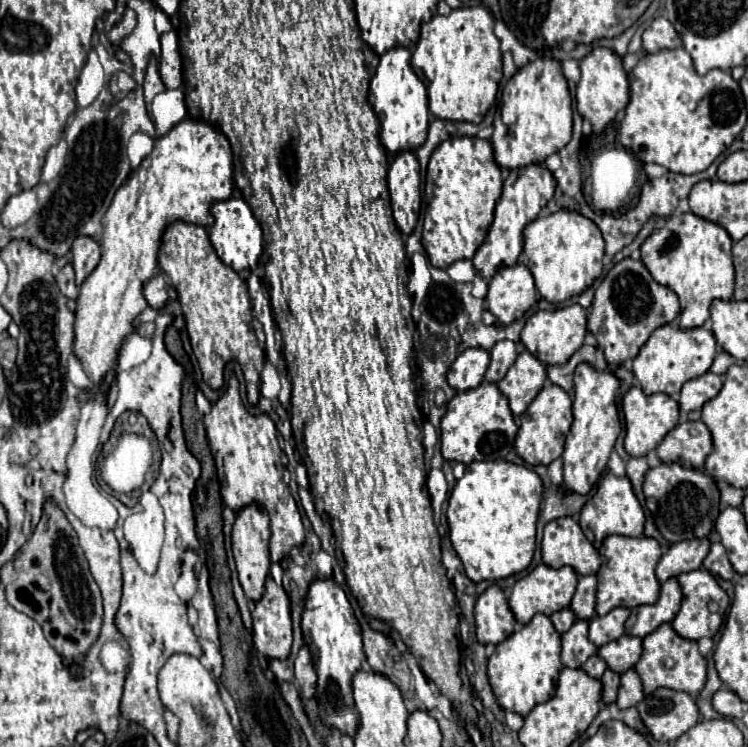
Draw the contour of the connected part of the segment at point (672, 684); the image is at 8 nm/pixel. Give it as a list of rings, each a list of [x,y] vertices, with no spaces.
[[[671,623],[657,627],[643,639],[643,655],[637,661],[635,669],[641,675],[645,693],[653,693],[653,689],[657,687],[669,687],[669,689],[681,689],[689,695],[697,695],[707,681],[707,661],[699,653],[697,641],[677,635]]]

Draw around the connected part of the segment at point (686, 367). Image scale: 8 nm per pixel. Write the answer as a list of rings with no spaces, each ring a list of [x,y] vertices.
[[[667,323],[657,327],[653,335],[647,339],[647,343],[639,349],[637,357],[633,359],[633,373],[639,379],[645,393],[677,395],[685,381],[709,371],[715,357],[715,349],[715,337],[705,327],[679,329],[673,323]]]

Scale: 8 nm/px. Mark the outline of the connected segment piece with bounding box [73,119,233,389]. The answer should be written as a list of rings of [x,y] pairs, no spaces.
[[[181,121],[169,133],[155,141],[155,149],[147,155],[141,165],[129,173],[125,183],[117,189],[111,207],[103,217],[103,237],[101,237],[101,261],[93,269],[93,273],[81,283],[81,291],[77,297],[75,309],[75,343],[73,353],[79,359],[83,371],[93,381],[95,389],[105,385],[105,375],[115,369],[121,345],[133,333],[135,321],[139,313],[147,307],[147,299],[143,295],[143,287],[149,279],[159,273],[157,253],[161,247],[163,231],[175,223],[193,223],[201,227],[211,227],[213,217],[209,207],[215,201],[225,201],[233,195],[233,153],[229,149],[229,141],[223,133],[213,129],[203,121]]]

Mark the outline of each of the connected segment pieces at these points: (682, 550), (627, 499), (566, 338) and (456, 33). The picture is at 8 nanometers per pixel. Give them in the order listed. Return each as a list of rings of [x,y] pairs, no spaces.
[[[707,537],[673,543],[657,563],[657,579],[667,581],[669,577],[677,577],[685,571],[699,569],[705,555],[709,553],[709,545],[711,543]]]
[[[605,473],[599,481],[595,495],[583,505],[579,525],[589,541],[603,541],[609,535],[641,537],[645,525],[645,513],[639,499],[633,493],[629,477],[615,477],[613,473]]]
[[[569,305],[555,311],[537,311],[533,313],[521,331],[521,341],[529,353],[533,353],[545,365],[561,365],[561,361],[569,361],[569,357],[583,345],[583,337],[587,333],[587,313],[581,305]]]
[[[485,5],[453,9],[449,15],[435,15],[421,27],[411,67],[423,79],[429,95],[429,109],[439,119],[481,123],[495,103],[501,71],[499,39],[493,33],[493,13]]]

